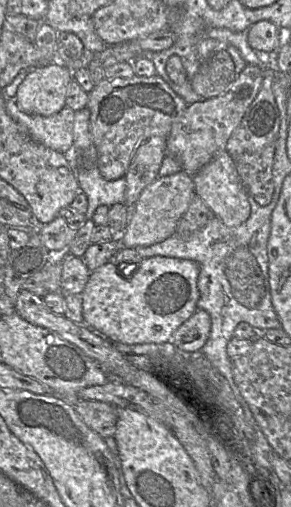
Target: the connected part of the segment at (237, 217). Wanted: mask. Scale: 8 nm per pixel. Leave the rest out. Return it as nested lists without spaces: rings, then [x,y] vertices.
[[[225,150],[192,176],[195,192],[227,227],[237,227],[250,216],[247,191],[240,179],[234,161]]]

